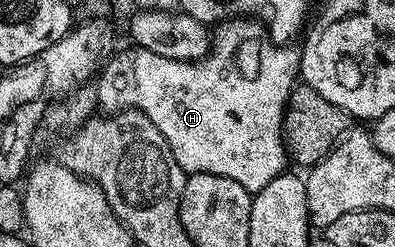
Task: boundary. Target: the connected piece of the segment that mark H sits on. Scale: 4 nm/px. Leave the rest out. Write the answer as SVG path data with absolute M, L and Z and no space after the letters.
M255 19L224 21L214 30L211 38L210 53L202 57L200 61L167 59L165 55L157 55L157 51L149 51L148 49L140 49L138 47L123 49L119 54L116 52L114 55L106 58L105 64L102 66L101 72L97 77L99 87L98 108L106 111L108 114L118 113L121 109L140 109L155 124L157 131L161 131L161 135L165 135L165 143L169 143L169 151L173 151L173 159L177 159L177 163L181 166L184 173L188 175L193 173L225 175L225 179L233 179L233 183L241 183L241 187L245 187L254 195L260 189L265 188L274 177L279 176L280 173L288 168L289 154L283 136L283 114L287 112L287 101L291 97L291 91L295 88L301 77L299 71L300 50L292 47L290 44L276 45L274 41L264 36L264 33L264 26Z

